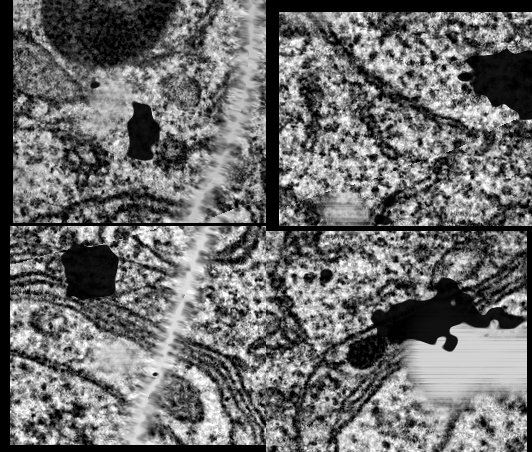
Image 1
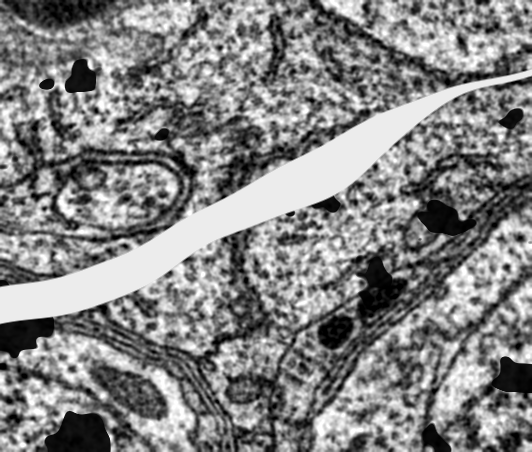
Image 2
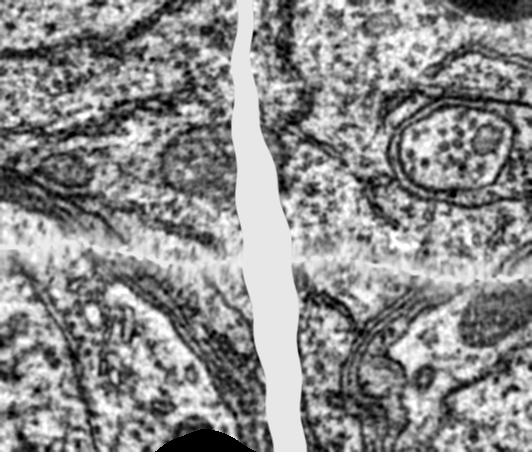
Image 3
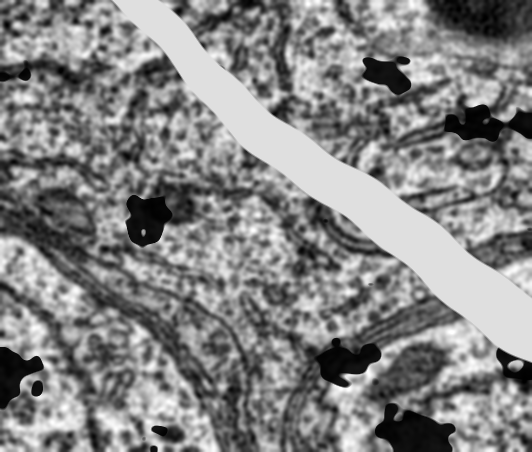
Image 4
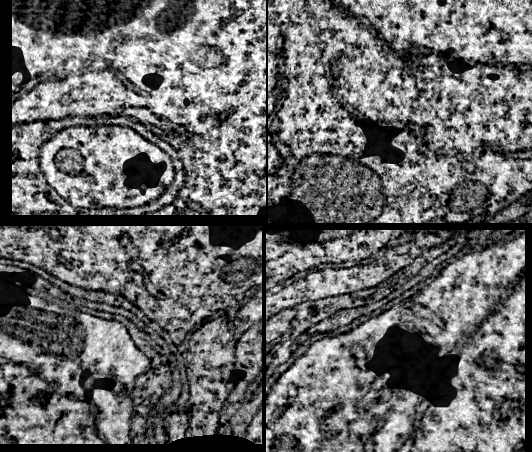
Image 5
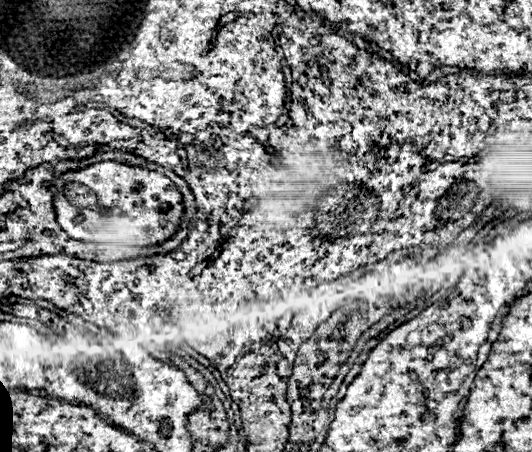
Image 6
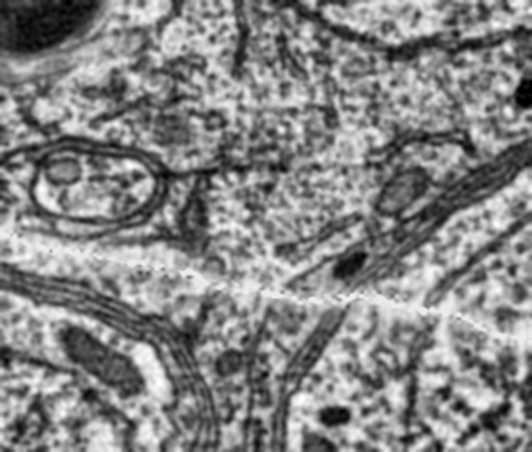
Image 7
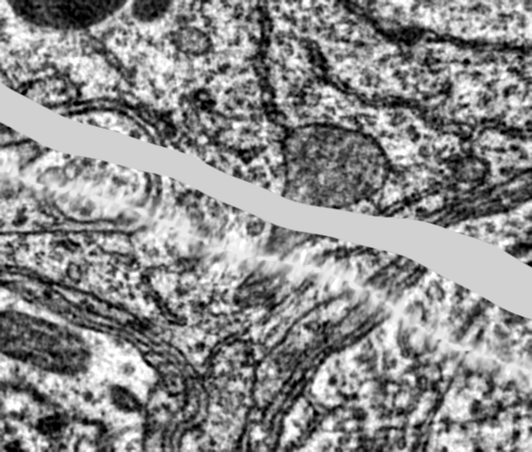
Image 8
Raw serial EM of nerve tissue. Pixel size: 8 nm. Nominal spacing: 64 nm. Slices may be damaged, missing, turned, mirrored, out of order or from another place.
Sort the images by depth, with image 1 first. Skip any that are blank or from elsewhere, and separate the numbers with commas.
1, 2, 7, 4, 6, 3, 5, 8

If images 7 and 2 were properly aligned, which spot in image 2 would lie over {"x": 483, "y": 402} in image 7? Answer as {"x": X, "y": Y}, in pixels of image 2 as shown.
{"x": 499, "y": 430}

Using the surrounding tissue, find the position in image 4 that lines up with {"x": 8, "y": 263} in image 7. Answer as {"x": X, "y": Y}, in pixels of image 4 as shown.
{"x": 506, "y": 235}

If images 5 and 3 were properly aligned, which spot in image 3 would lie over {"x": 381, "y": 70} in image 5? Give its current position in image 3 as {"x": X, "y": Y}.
{"x": 153, "y": 50}

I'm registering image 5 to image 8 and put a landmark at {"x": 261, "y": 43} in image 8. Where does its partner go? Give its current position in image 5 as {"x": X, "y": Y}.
{"x": 279, "y": 64}

